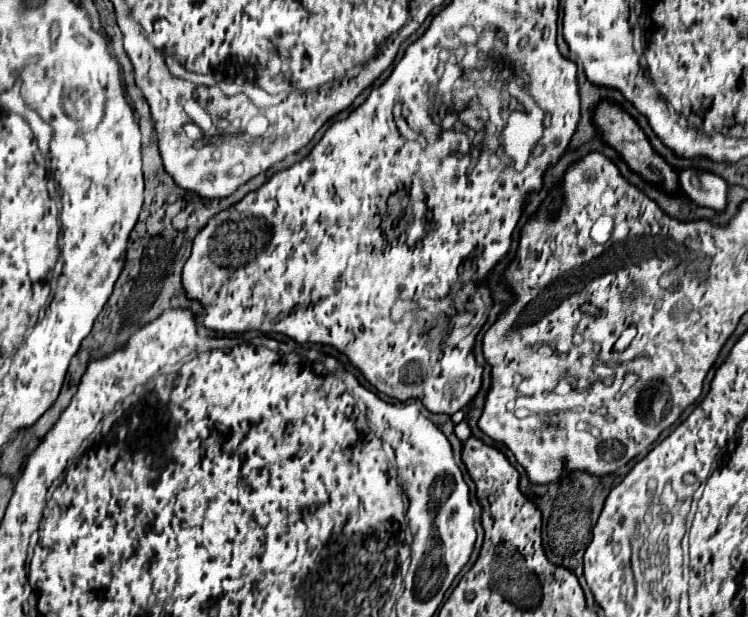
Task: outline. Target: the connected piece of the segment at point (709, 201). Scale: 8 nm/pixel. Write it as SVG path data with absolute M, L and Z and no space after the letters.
M685 169L685 171L679 171L679 183L683 193L689 199L693 199L697 205L709 207L715 211L725 211L727 191L729 191L729 185L725 183L725 179L705 171Z

